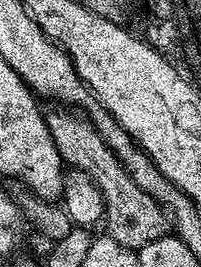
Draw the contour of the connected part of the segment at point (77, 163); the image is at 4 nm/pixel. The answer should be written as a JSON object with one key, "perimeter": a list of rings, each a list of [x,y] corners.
{"perimeter":[[[70,106],[54,107],[58,108],[45,113],[52,140],[56,142],[58,153],[70,168],[84,170],[102,189],[102,197],[106,203],[104,225],[106,224],[105,231],[109,236],[125,248],[137,250],[148,246],[148,242],[156,242],[156,238],[167,235],[171,231],[172,221],[166,209],[156,198],[152,198],[152,194],[136,186],[118,155],[98,133],[93,120]]]}

